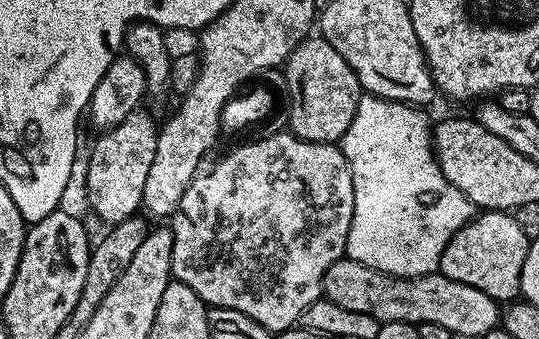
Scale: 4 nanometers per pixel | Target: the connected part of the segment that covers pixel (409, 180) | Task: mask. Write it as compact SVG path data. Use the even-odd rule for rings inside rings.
M370 94L360 95L357 102L357 114L353 114L353 122L349 122L349 130L344 134L341 147L345 158L351 167L353 174L353 222L349 226L349 238L347 239L346 255L350 259L361 262L365 266L369 266L373 270L381 270L390 276L430 276L438 273L439 263L441 262L441 254L445 250L445 246L449 246L449 238L453 238L453 234L457 234L457 230L461 230L461 226L465 226L476 215L477 209L471 203L469 198L465 198L465 194L461 194L461 190L457 190L457 186L450 184L443 177L443 171L439 165L439 160L435 157L435 149L433 147L433 124L427 121L427 116L422 107L413 104L402 104L396 100L386 100L380 96L372 96Z

